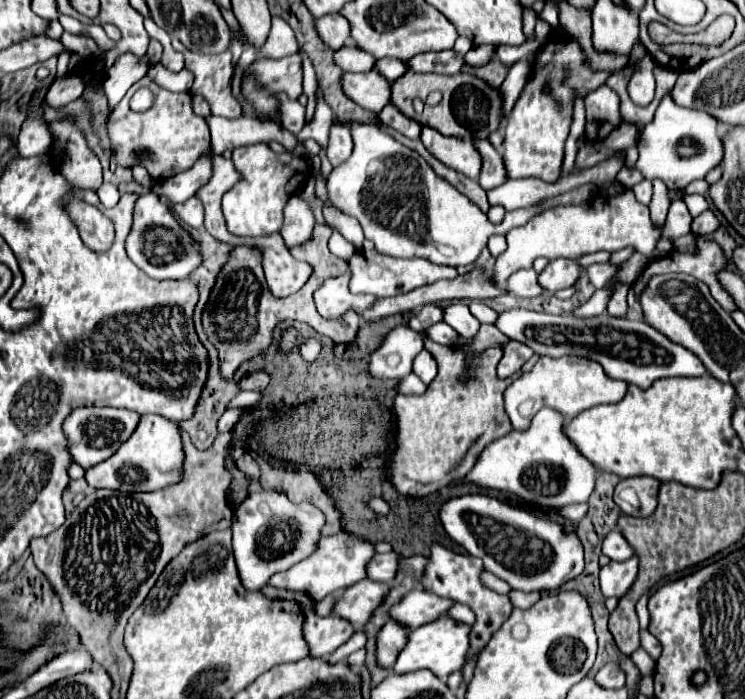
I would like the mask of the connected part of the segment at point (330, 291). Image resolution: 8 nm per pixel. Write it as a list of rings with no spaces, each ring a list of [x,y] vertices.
[[[345,272],[343,276],[329,278],[317,292],[315,292],[315,306],[321,316],[337,318],[345,310],[353,308],[355,312],[369,308],[375,298],[369,294],[351,294],[349,292],[351,274]]]

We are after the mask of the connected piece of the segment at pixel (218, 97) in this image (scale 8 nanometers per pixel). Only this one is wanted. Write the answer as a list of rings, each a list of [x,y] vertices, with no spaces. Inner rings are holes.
[[[173,38],[173,48],[183,52],[185,68],[195,74],[193,94],[201,94],[207,102],[211,114],[223,118],[237,118],[241,116],[241,104],[231,92],[231,74],[233,74],[233,56],[231,50],[205,56],[187,50],[177,38]]]

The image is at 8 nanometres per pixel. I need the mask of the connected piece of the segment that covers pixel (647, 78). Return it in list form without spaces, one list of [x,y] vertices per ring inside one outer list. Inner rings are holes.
[[[645,56],[637,62],[629,62],[633,66],[637,66],[637,72],[633,74],[631,82],[629,82],[629,96],[631,100],[639,102],[641,106],[647,106],[653,100],[653,92],[655,92],[655,80],[653,80],[653,68],[655,62],[651,56]]]

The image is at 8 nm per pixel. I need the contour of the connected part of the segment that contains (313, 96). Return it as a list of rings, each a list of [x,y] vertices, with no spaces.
[[[299,52],[301,58],[303,58],[303,72],[305,72],[305,80],[303,80],[303,94],[309,98],[307,102],[307,122],[313,118],[313,112],[315,112],[315,106],[317,106],[317,78],[315,78],[315,70],[311,66],[311,62],[307,60],[305,52]]]

